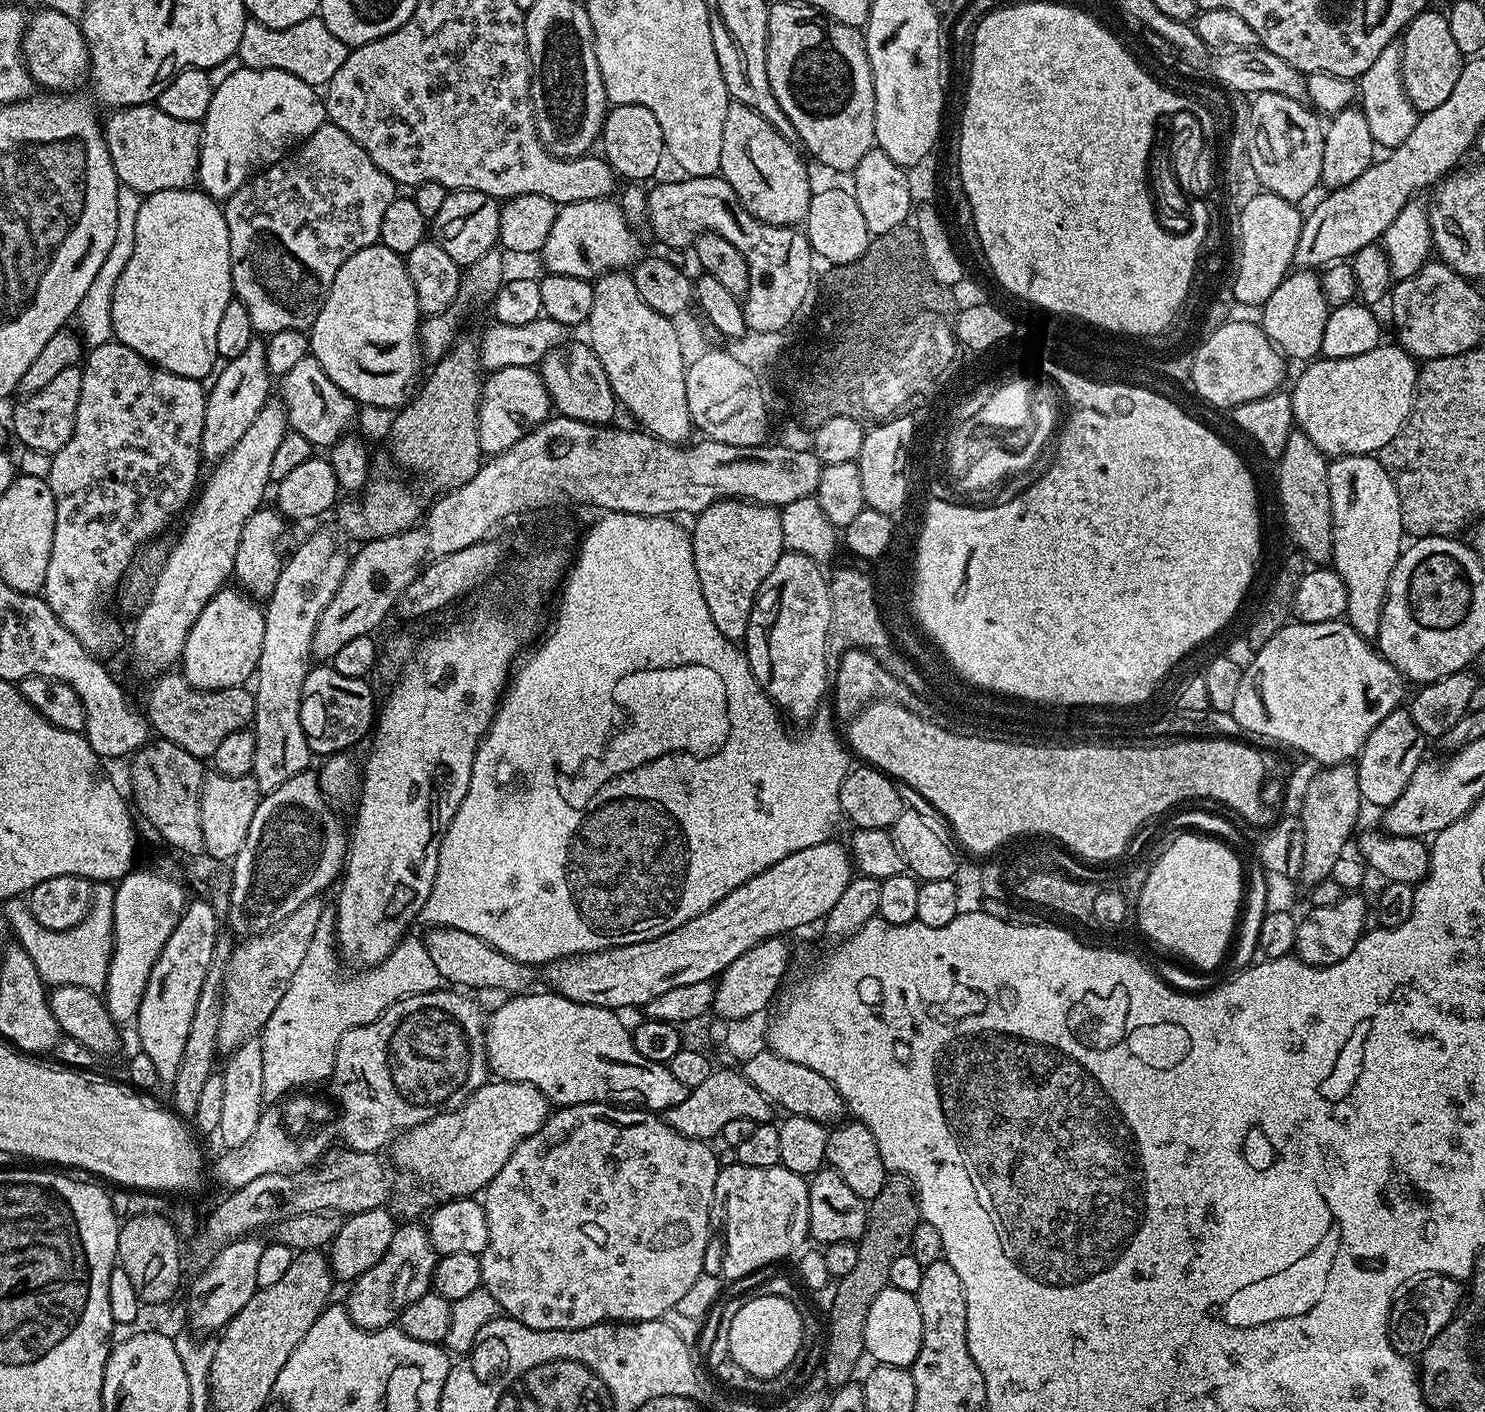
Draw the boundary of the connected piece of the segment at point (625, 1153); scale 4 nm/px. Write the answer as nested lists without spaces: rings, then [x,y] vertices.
[[[570,1104],[557,1107],[549,1115],[548,1121],[532,1136],[527,1136],[514,1150],[514,1154],[510,1154],[510,1158],[506,1158],[506,1166],[502,1166],[502,1170],[498,1170],[498,1174],[490,1181],[488,1187],[482,1193],[488,1241],[479,1255],[481,1285],[491,1294],[494,1302],[498,1302],[503,1315],[511,1316],[512,1319],[522,1322],[534,1330],[566,1330],[569,1332],[575,1328],[585,1328],[586,1326],[594,1326],[605,1322],[635,1322],[638,1320],[661,1319],[667,1312],[675,1309],[678,1298],[682,1298],[686,1294],[686,1290],[690,1290],[690,1286],[694,1286],[694,1282],[698,1282],[698,1278],[705,1275],[706,1272],[704,1259],[708,1256],[708,1223],[712,1220],[712,1204],[714,1208],[714,1201],[716,1200],[716,1179],[722,1167],[721,1161],[716,1161],[716,1156],[712,1153],[712,1146],[711,1143],[703,1140],[686,1138],[682,1134],[678,1134],[678,1130],[670,1127],[657,1113],[649,1112],[643,1108],[617,1106],[615,1104]]]

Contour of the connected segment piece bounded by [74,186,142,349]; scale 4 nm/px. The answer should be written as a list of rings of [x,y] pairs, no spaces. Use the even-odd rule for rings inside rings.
[[[121,186],[118,190],[118,234],[114,234],[114,246],[110,246],[110,254],[102,261],[98,274],[94,274],[94,282],[90,282],[90,290],[78,302],[78,310],[74,324],[80,327],[78,336],[89,349],[107,344],[113,339],[112,334],[112,299],[114,286],[118,286],[118,278],[122,278],[122,270],[126,270],[126,262],[130,262],[130,254],[134,254],[134,222],[138,222],[141,195],[134,190]]]

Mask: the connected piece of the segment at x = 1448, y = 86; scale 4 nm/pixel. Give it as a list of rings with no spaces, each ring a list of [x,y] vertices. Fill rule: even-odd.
[[[1425,10],[1416,15],[1404,29],[1399,41],[1404,89],[1420,114],[1434,110],[1434,106],[1442,106],[1442,102],[1446,102],[1466,63],[1450,34],[1447,15],[1443,11],[1432,11]]]

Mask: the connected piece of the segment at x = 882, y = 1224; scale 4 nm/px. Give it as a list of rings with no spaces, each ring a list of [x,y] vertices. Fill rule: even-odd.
[[[891,1173],[888,1180],[883,1184],[881,1193],[877,1194],[868,1204],[868,1221],[866,1222],[866,1230],[864,1231],[864,1235],[861,1236],[858,1241],[858,1263],[854,1266],[854,1270],[850,1270],[850,1274],[839,1277],[837,1284],[840,1285],[837,1286],[836,1293],[832,1296],[832,1305],[828,1308],[828,1341],[824,1344],[824,1380],[829,1384],[829,1389],[835,1390],[840,1388],[842,1385],[849,1383],[849,1381],[855,1377],[852,1375],[855,1374],[856,1367],[860,1364],[860,1359],[865,1359],[864,1335],[866,1334],[866,1314],[870,1314],[870,1306],[874,1303],[874,1298],[878,1298],[880,1291],[889,1287],[888,1279],[890,1278],[890,1265],[894,1262],[894,1258],[896,1256],[902,1256],[908,1252],[910,1238],[914,1234],[914,1230],[921,1223],[922,1217],[920,1215],[920,1201],[916,1197],[916,1187],[913,1184],[913,1180],[900,1173]]]

